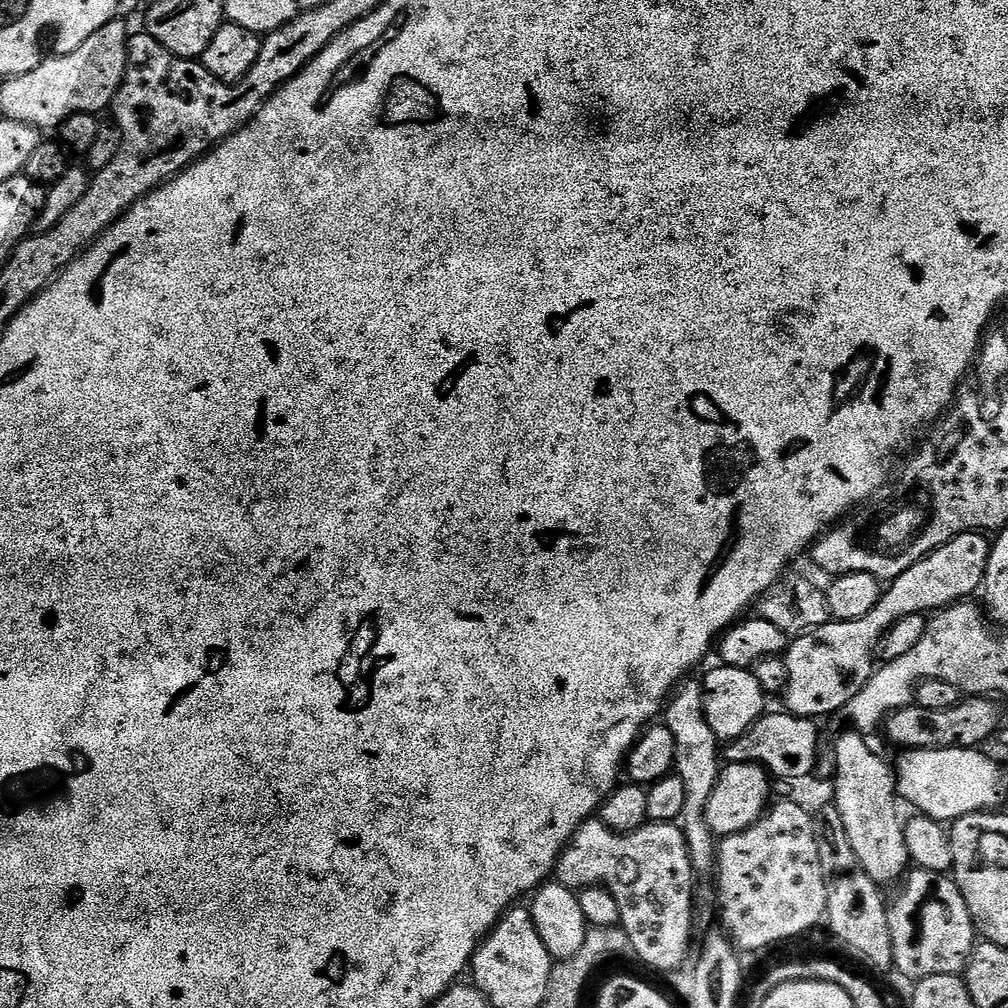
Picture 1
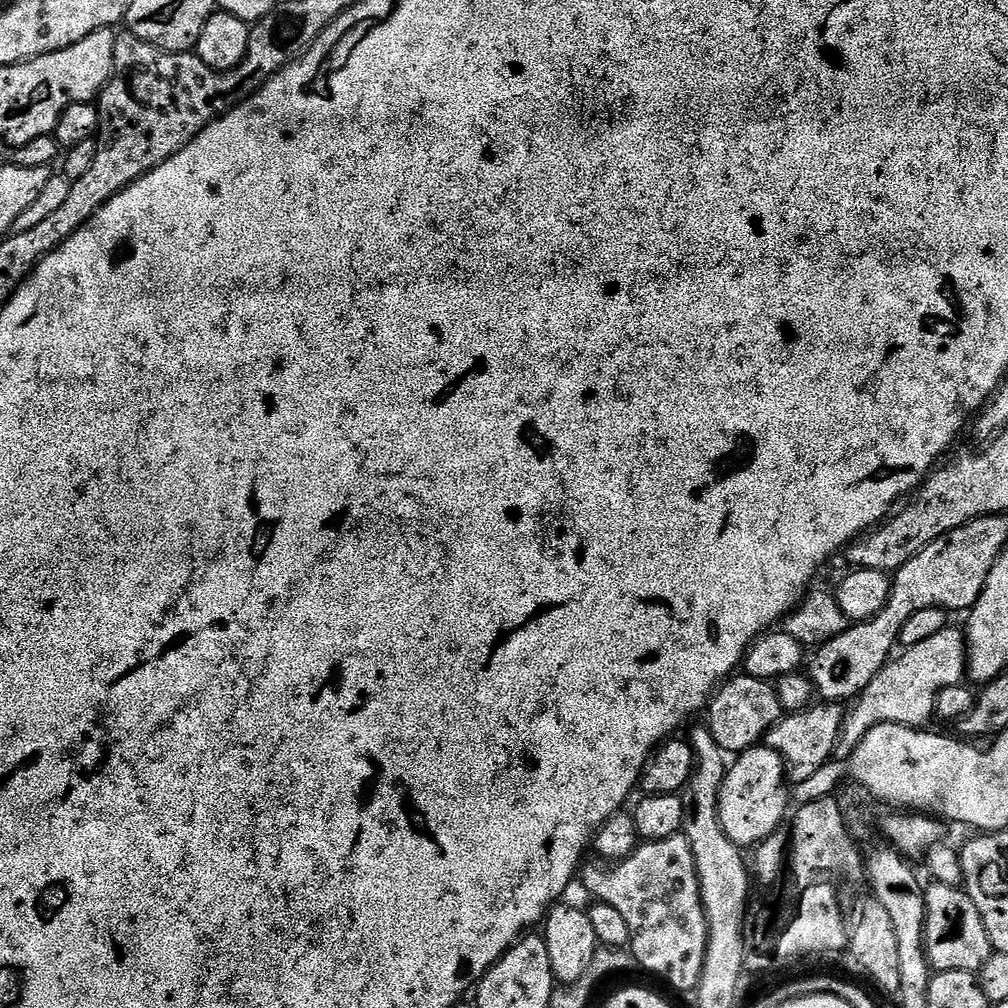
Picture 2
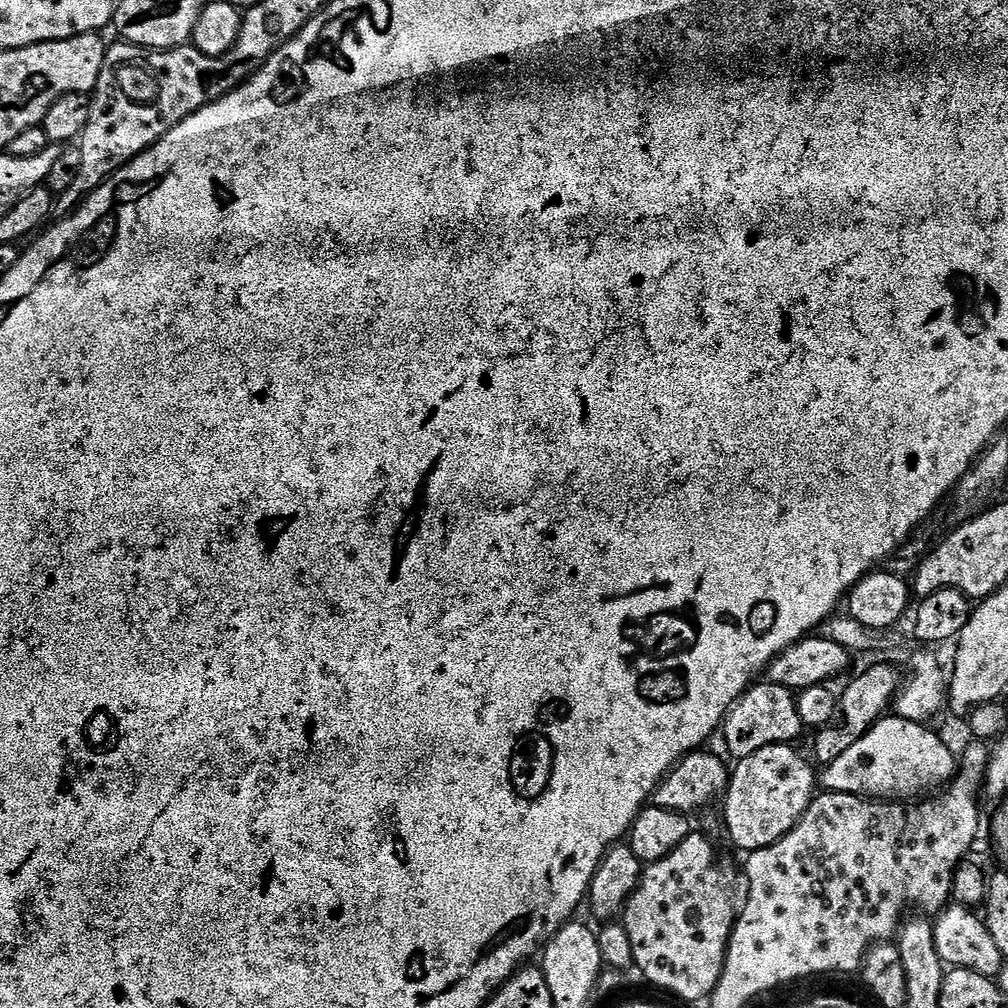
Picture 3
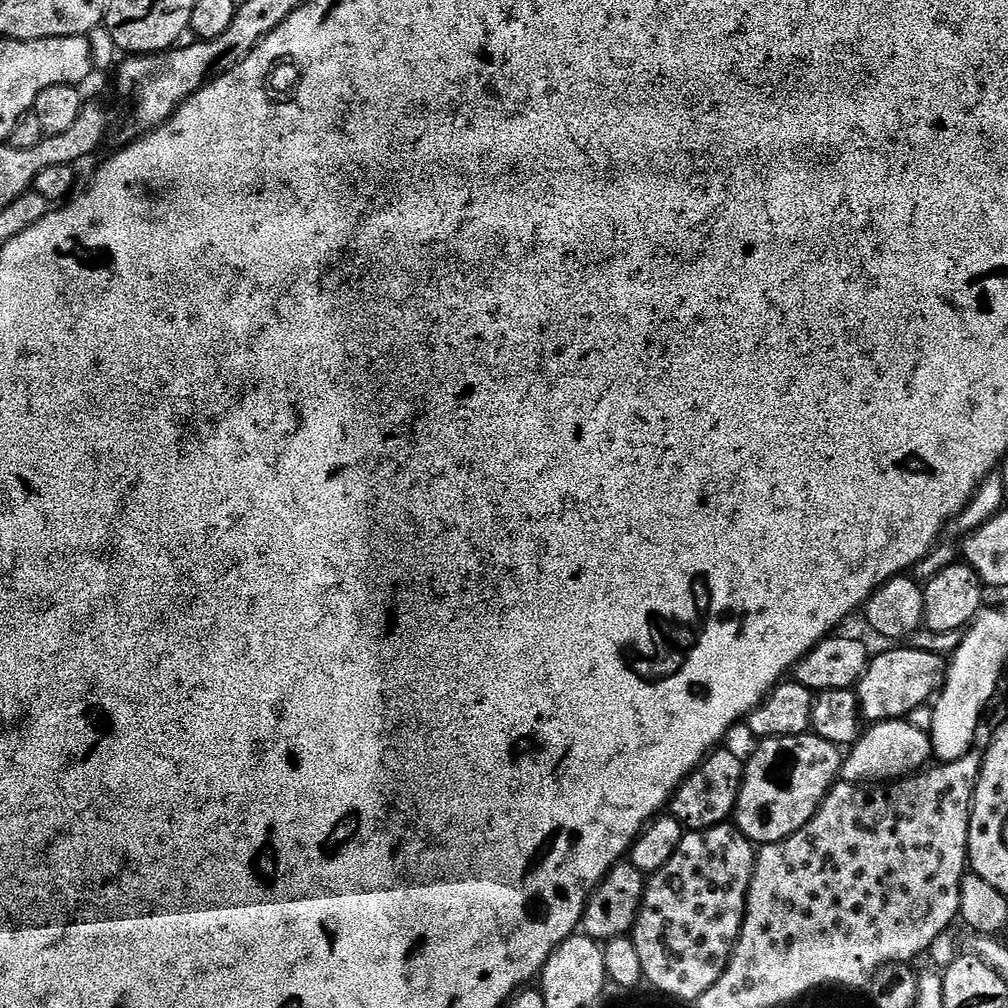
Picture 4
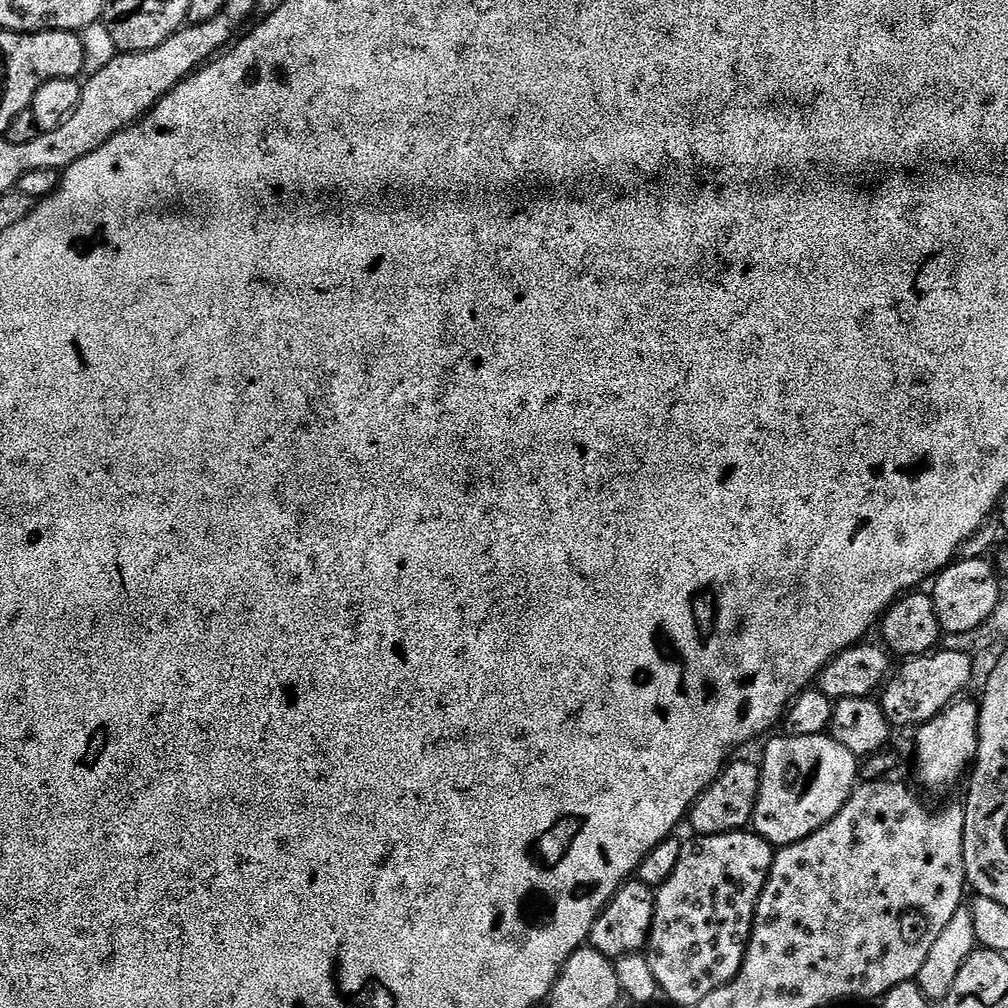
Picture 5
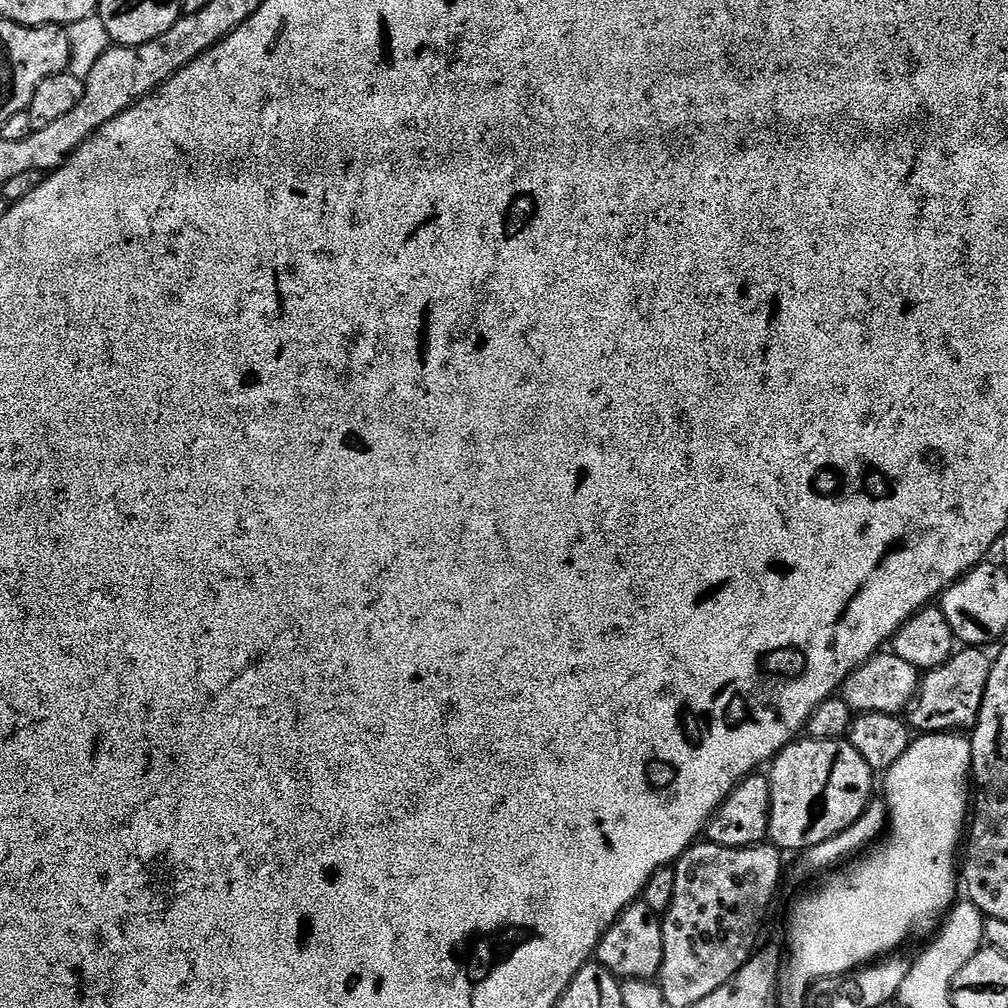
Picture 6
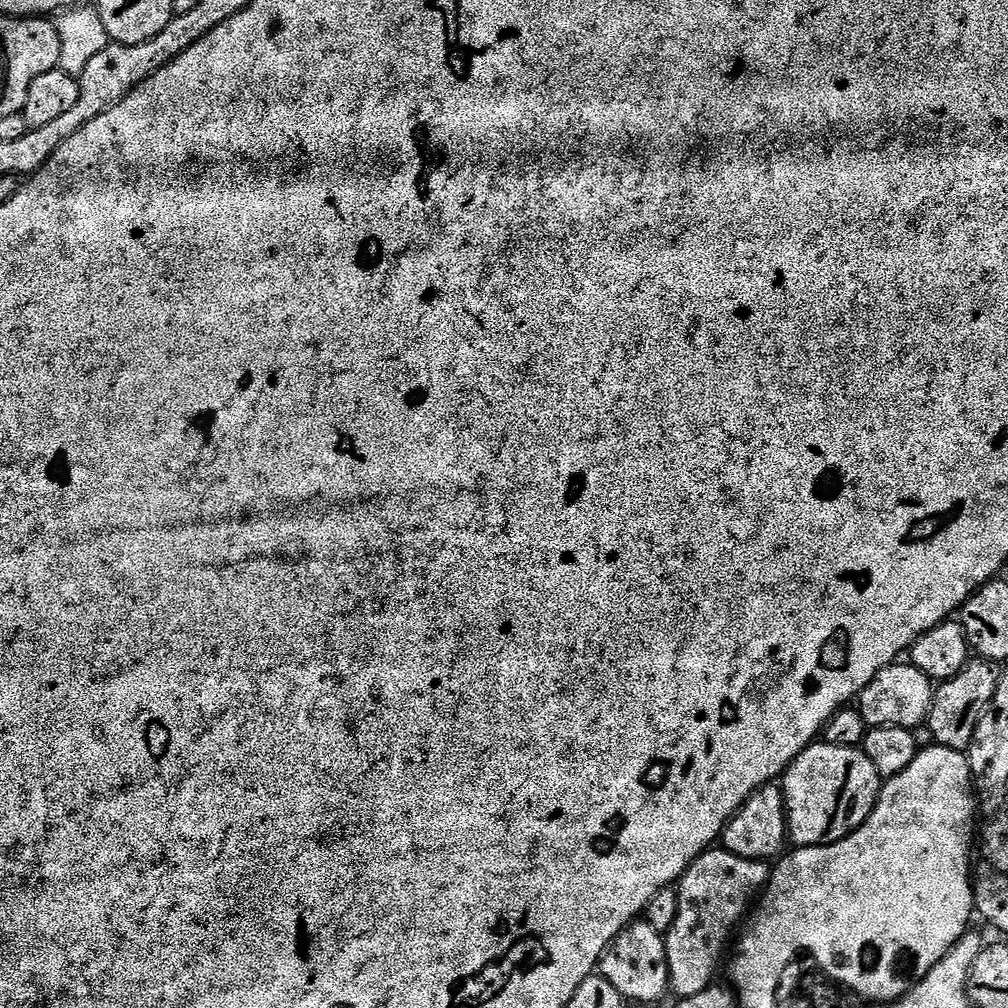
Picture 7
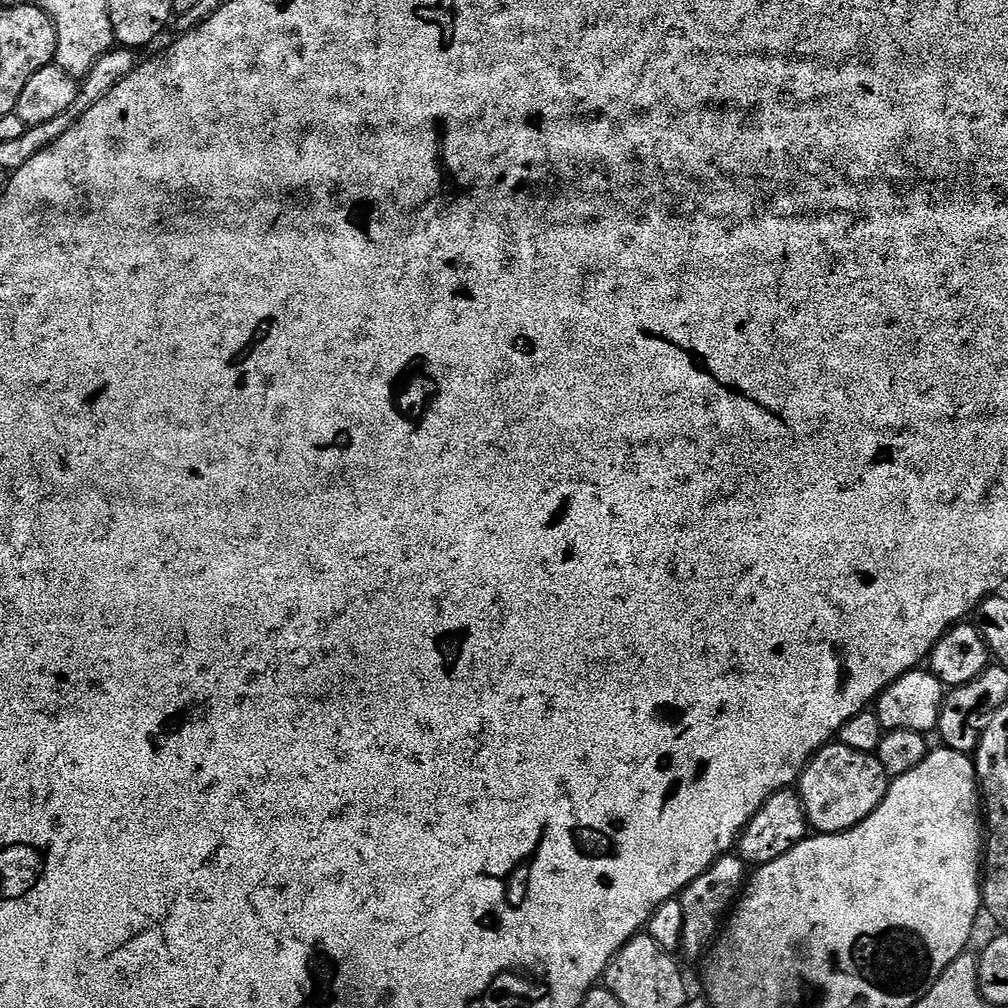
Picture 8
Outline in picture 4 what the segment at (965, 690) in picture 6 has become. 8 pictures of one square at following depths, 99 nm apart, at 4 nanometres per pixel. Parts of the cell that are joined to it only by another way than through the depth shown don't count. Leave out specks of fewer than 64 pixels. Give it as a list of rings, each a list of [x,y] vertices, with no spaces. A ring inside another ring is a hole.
[[[892,646],[889,652],[880,652],[871,657],[868,661],[868,670],[863,678],[860,679],[858,685],[858,695],[860,697],[860,714],[864,717],[865,721],[868,722],[879,722],[882,720],[903,720],[905,718],[911,717],[911,712],[916,712],[928,699],[931,701],[933,697],[937,695],[943,689],[946,683],[946,660],[945,657],[939,656],[938,654],[926,653],[923,650],[918,650],[911,648],[909,646]]]

